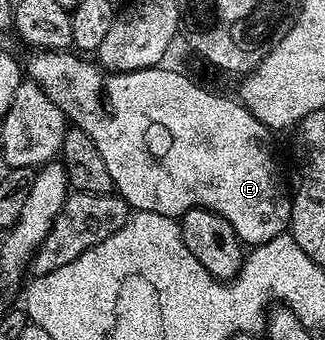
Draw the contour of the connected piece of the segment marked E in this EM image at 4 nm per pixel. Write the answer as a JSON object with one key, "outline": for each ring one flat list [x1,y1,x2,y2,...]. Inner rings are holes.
{"outline":[[37,51,30,55,33,56,28,59,27,63,25,61,23,65,26,76,32,82,39,84,44,92,55,102,55,105,59,105,59,109,64,113,66,120,70,124,83,129,83,133,87,133,87,137,91,137,91,141,95,141,95,149,99,149,99,153,103,157,103,165,107,165,107,173,111,173,111,181,116,194,125,199,134,212,150,211,160,215,180,217,188,213,192,207,205,207,208,211,219,213,219,217,223,217,229,222,235,229,237,238,245,245,266,243,277,235,286,234,289,226,291,203,287,198,286,192,284,195,277,188,277,163,273,160,272,149,269,148,270,128,266,127,264,123,260,123,236,98,228,99,225,95,216,95,215,92,208,91,205,87,200,87,195,80,188,79,187,76,180,75,177,71,168,71,168,66,165,65,148,67,138,71,118,71,106,74,100,66,94,65,92,62,89,64,85,60,88,58,82,57,77,53,70,53,69,51]]}

